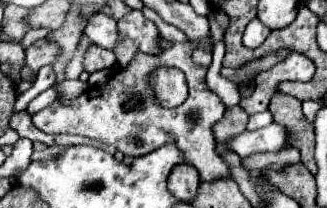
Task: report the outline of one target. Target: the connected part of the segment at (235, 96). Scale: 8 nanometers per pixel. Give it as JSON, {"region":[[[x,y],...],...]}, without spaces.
{"region":[[[223,39],[214,45],[212,50],[212,63],[207,71],[206,82],[208,87],[215,92],[226,107],[238,105],[241,100],[239,85],[220,75],[222,60],[226,49]]]}

